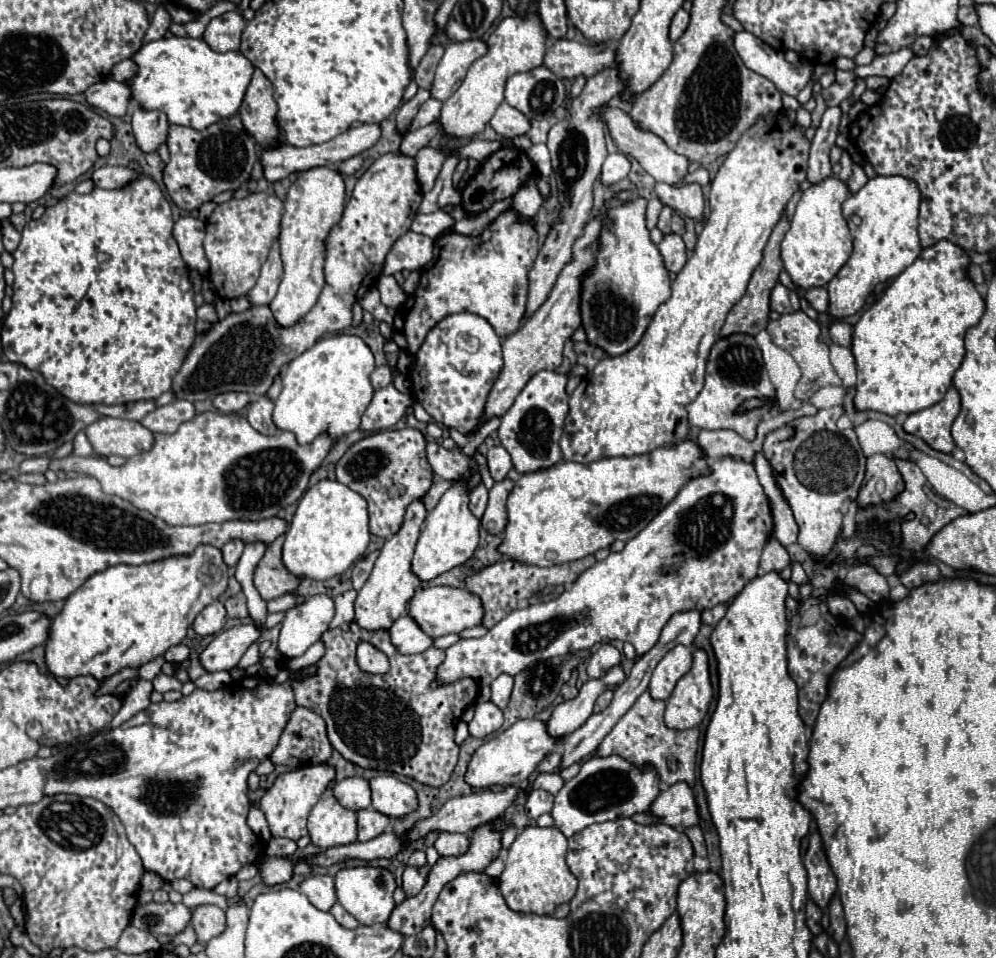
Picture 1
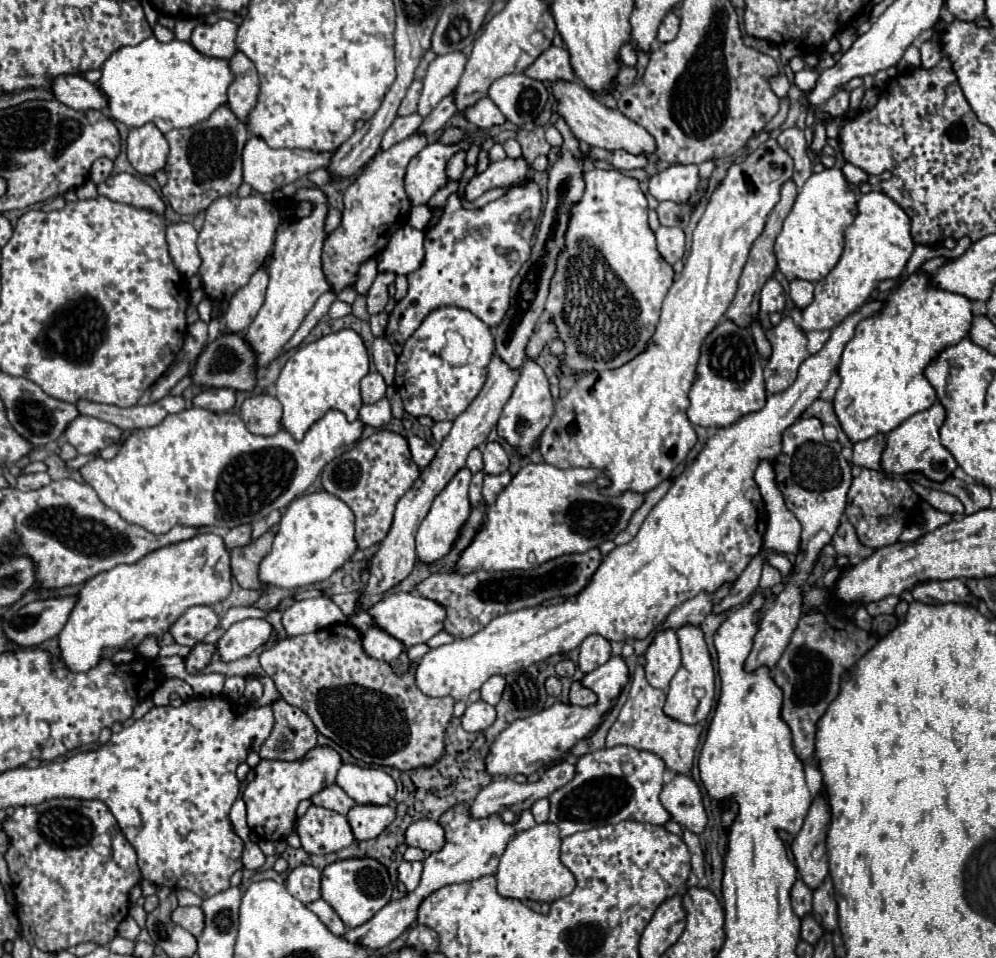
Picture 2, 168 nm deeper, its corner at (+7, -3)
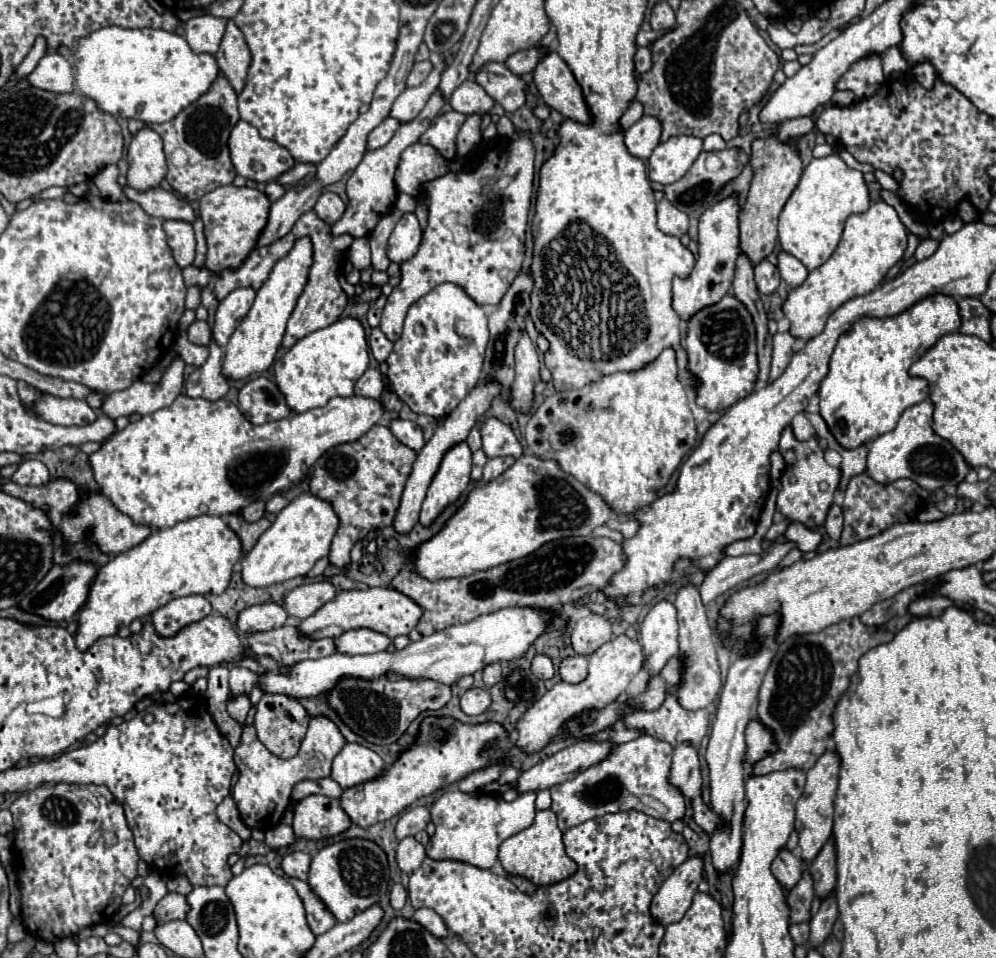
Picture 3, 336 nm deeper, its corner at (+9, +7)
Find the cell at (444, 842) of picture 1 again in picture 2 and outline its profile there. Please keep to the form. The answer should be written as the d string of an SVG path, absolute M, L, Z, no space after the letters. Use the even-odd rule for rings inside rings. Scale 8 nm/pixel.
M418 820L406 830L406 842L424 852L438 852L444 848L444 828L432 820Z

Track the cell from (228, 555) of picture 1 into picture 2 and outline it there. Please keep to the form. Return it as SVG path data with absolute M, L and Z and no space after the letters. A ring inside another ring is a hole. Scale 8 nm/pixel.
M242 524L242 526L232 528L232 530L224 536L226 548L232 550L232 548L240 548L240 546L248 544L248 542L250 542L250 532L252 532L252 526L250 526L250 524Z

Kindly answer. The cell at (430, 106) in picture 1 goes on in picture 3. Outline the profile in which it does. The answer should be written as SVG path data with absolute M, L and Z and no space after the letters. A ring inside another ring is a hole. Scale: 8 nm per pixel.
M386 118L380 126L376 126L376 128L368 134L368 140L366 140L368 144L366 144L366 148L368 148L368 150L376 150L376 148L386 146L386 144L390 142L390 138L392 138L392 134L396 132L398 126L400 126L398 120Z

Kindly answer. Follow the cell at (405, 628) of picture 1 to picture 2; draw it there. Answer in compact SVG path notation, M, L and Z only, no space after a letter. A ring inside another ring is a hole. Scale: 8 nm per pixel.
M378 626L376 628L370 628L368 632L364 632L362 646L364 646L364 650L370 656L374 656L378 660L386 660L386 662L396 660L402 652L408 650L400 640L396 640L394 636L390 636L388 632L384 632Z

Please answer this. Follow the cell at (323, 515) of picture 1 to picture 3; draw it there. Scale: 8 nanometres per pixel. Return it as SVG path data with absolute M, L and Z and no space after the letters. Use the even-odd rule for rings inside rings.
M310 492L300 494L298 498L294 498L294 500L276 516L276 520L272 522L272 526L258 538L256 546L244 554L244 558L242 558L242 580L244 580L248 586L264 588L264 586L272 586L272 584L278 584L278 582L284 582L284 580L290 580L290 578L308 574L308 572L312 570L312 566L314 566L322 556L328 556L330 542L332 542L336 530L338 530L338 516L334 514L332 506L330 506L326 500L320 500L320 498L316 498L314 494L310 494Z

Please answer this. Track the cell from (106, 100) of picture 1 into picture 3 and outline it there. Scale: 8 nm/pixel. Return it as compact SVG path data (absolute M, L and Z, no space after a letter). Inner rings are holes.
M48 50L32 74L26 80L42 90L50 92L72 92L74 88L74 68L72 64L54 50Z

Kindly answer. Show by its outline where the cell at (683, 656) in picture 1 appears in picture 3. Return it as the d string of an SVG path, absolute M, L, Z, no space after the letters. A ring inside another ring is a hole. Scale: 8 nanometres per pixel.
M668 600L656 602L640 626L638 636L646 662L654 672L660 672L664 664L678 654L678 622L676 606Z

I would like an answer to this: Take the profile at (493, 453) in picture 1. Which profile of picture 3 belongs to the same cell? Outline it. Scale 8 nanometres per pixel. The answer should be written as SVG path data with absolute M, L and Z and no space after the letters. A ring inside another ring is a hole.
M486 418L484 424L480 426L480 434L482 434L482 450L486 452L488 458L494 456L520 458L524 454L524 448L518 442L512 428L500 422L498 418Z

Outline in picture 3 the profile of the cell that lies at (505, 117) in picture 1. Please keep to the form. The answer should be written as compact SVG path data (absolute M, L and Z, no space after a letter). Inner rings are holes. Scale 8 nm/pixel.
M466 80L462 82L462 86L458 86L452 96L448 98L452 110L462 112L466 116L470 114L484 114L490 112L494 106L494 100L484 92L484 88L480 84L476 84L474 80Z

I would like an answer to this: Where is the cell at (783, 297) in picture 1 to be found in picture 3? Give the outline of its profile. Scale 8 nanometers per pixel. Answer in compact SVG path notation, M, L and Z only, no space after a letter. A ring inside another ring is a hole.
M762 260L760 264L754 266L754 278L760 294L774 294L778 284L780 284L780 272L774 264L768 260Z

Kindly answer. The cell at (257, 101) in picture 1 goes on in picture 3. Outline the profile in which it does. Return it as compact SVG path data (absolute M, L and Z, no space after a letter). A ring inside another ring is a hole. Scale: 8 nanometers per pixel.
M226 24L226 34L222 38L215 58L222 74L232 84L232 88L236 92L240 92L244 88L246 72L250 68L252 56L250 56L250 50L246 46L246 40L236 24Z

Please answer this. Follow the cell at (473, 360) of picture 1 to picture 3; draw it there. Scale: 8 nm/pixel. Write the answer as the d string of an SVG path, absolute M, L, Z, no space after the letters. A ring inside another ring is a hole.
M452 282L438 284L410 306L404 320L404 332L394 342L394 350L386 362L392 390L412 408L412 412L442 418L466 398L480 380L488 344L486 324L488 320L482 306Z

